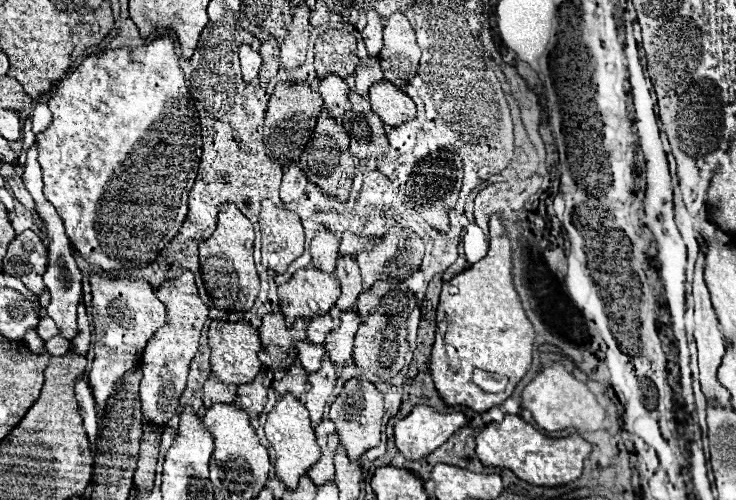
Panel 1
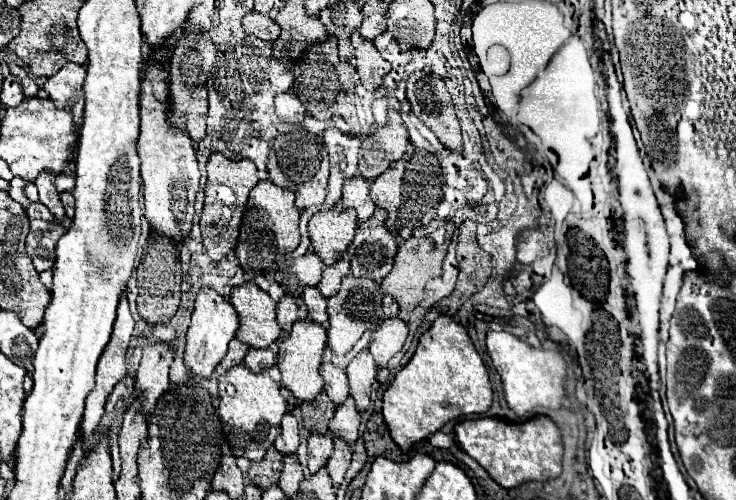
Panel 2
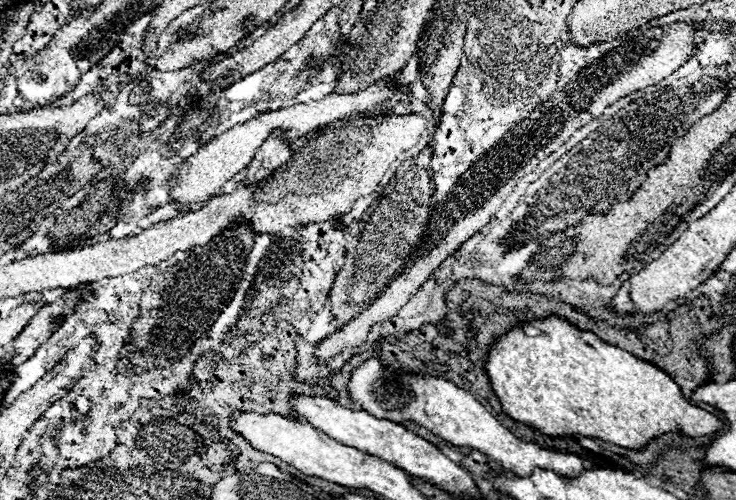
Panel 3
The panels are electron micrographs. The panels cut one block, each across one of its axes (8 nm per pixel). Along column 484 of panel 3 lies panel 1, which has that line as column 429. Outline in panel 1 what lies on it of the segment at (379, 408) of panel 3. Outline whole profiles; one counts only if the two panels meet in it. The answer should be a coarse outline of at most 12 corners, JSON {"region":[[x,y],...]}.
{"region":[[416,406],[394,426],[406,460],[440,448],[466,424],[464,414]]}

